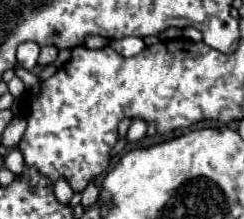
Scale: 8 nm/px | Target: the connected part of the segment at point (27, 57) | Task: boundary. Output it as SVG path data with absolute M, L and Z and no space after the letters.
M26 41L18 47L18 53L16 53L16 59L18 59L18 65L28 69L28 71L34 71L36 69L36 59L38 59L38 53L40 53L40 45L34 43L34 41Z

